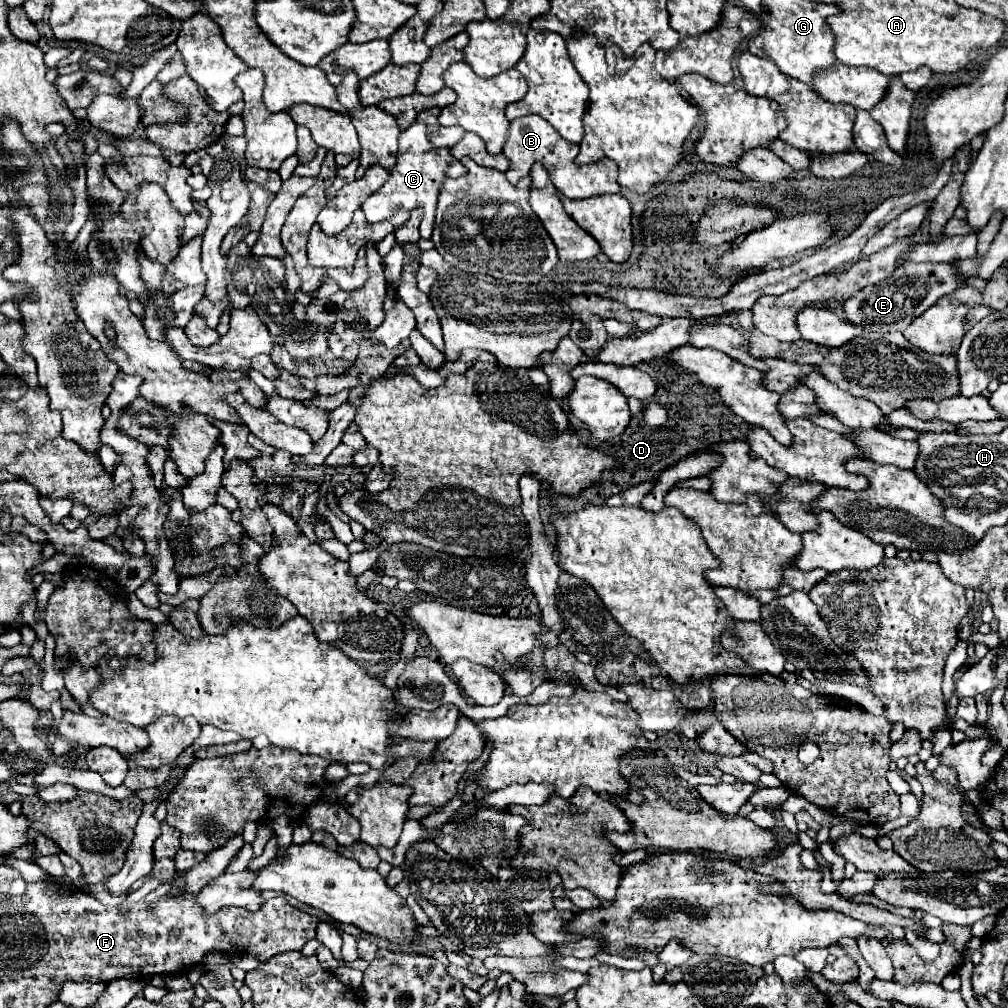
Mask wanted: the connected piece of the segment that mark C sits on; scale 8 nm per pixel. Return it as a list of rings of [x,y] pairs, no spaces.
[[[414,122],[408,130],[404,130],[400,134],[400,148],[398,148],[396,156],[398,156],[398,164],[390,172],[392,178],[384,184],[382,190],[378,190],[378,194],[372,194],[372,198],[368,198],[368,202],[364,202],[364,206],[362,206],[362,210],[366,214],[366,220],[374,224],[374,222],[390,218],[398,210],[424,208],[424,212],[428,216],[424,238],[430,238],[432,236],[432,226],[434,226],[436,200],[438,200],[440,186],[442,186],[444,178],[460,178],[468,170],[460,160],[456,160],[450,154],[450,148],[436,148],[436,146],[430,144],[430,140],[426,138],[426,126],[422,122]]]

